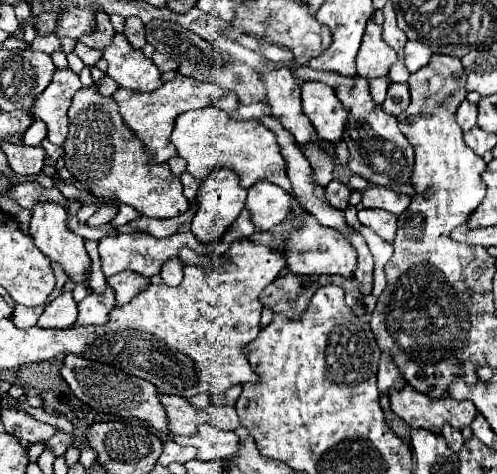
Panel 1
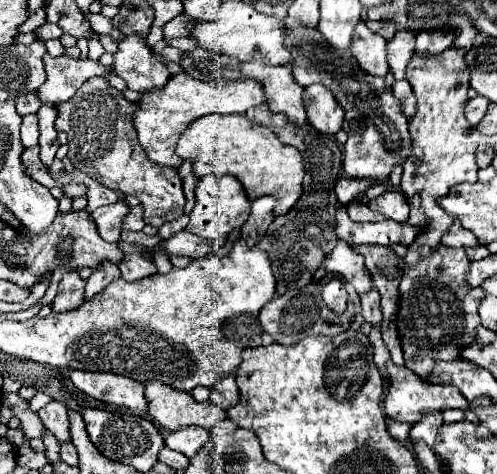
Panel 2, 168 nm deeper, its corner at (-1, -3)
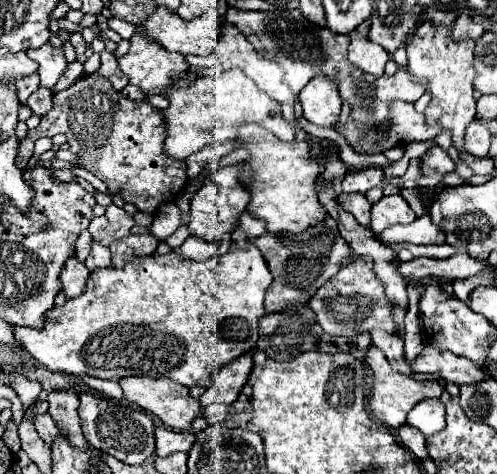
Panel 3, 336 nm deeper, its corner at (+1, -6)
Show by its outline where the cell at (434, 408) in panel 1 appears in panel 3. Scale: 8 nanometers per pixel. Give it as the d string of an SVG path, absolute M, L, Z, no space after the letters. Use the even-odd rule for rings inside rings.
M370 346L364 362L368 364L368 368L372 370L372 388L370 388L370 398L368 398L368 408L372 412L372 416L376 420L380 420L382 424L386 424L388 428L400 428L406 422L406 414L414 408L414 404L418 404L420 400L426 398L440 398L442 394L442 386L436 380L416 380L404 374L398 374L390 368L386 356L382 354L380 348Z

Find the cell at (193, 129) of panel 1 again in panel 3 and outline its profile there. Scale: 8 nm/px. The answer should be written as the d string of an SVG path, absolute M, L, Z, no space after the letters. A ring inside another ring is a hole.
M242 124L240 140L248 142L244 148L250 150L252 158L248 162L254 168L250 176L252 200L246 208L248 214L262 218L266 222L266 230L272 234L306 232L306 228L312 228L314 224L326 220L328 212L320 204L314 186L320 174L320 164L318 160L314 160L314 156L310 156L310 146L306 144L306 140L284 142L258 124Z

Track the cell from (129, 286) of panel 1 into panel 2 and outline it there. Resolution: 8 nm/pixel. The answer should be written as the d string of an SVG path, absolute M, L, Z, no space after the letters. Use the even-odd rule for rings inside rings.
M118 243L122 247L122 251L126 253L124 261L118 265L122 271L122 279L124 281L140 281L144 277L156 275L156 267L152 261L148 261L144 257L144 251L140 245L128 245L128 243Z

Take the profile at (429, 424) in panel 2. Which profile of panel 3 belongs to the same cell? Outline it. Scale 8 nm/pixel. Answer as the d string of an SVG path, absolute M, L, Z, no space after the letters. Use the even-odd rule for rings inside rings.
M422 400L408 412L408 424L418 428L424 436L432 436L446 428L446 412L442 400Z

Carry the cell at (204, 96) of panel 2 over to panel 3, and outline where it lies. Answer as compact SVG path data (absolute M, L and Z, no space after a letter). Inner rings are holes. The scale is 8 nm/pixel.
M228 70L218 76L200 76L190 88L170 88L170 92L166 92L166 98L170 100L170 106L162 110L168 126L164 148L166 154L176 160L184 160L190 154L198 152L202 146L211 143L240 140L242 122L260 124L286 142L296 140L294 128L282 118L280 104L258 90L258 86L242 70Z

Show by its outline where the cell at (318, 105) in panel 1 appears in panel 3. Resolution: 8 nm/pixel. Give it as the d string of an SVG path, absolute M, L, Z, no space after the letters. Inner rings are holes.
M316 76L310 80L310 84L304 86L304 90L298 94L304 118L318 126L334 126L340 116L340 92L334 80L326 76Z

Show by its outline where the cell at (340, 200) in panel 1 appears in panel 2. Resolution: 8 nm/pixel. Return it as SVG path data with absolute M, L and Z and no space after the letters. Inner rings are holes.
M340 177L336 181L336 197L338 197L338 203L340 205L348 205L352 199L356 199L360 193L364 193L368 189L368 181L356 181L356 179L350 179L350 177Z

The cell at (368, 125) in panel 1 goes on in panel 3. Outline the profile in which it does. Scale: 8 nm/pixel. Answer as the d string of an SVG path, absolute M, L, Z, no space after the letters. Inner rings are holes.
M228 8L226 20L234 24L268 60L274 60L278 66L282 66L284 80L294 94L298 94L308 84L308 80L320 72L336 80L340 88L340 96L342 100L350 102L352 106L350 116L358 122L358 126L368 124L370 128L380 128L384 120L390 116L388 104L392 100L412 102L414 98L420 98L426 92L426 80L414 80L414 76L410 76L406 68L400 68L394 76L382 76L382 78L374 78L360 72L348 62L350 38L338 36L328 28L310 24L310 20L306 20L300 10L256 12L256 10Z

